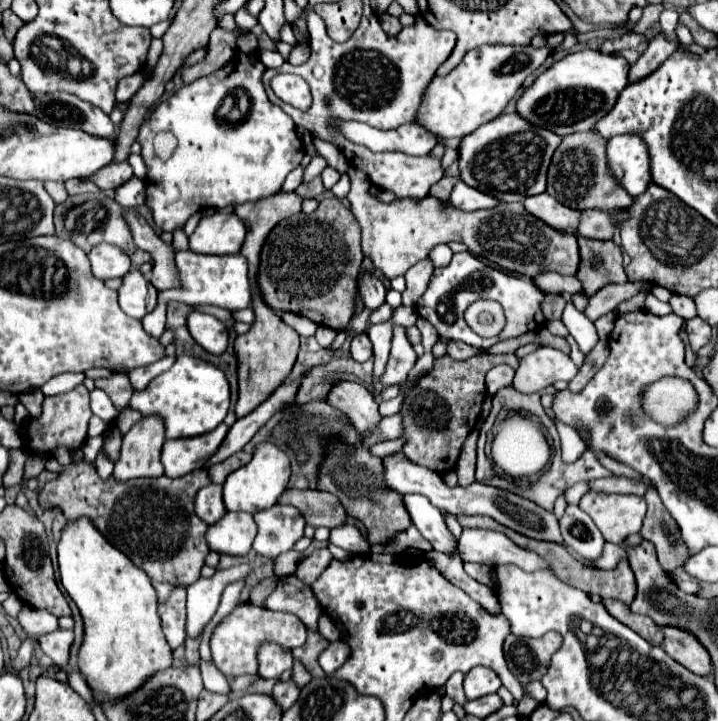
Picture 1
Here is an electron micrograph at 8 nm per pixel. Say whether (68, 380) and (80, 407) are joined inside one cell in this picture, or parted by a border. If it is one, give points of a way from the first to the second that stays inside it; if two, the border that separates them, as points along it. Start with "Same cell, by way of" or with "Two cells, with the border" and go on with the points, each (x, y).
Two cells, with the border (45, 398), (54, 395), (59, 395), (62, 393), (68, 393), (68, 391), (72, 391), (72, 389), (75, 389), (76, 387), (79, 387), (82, 384)

